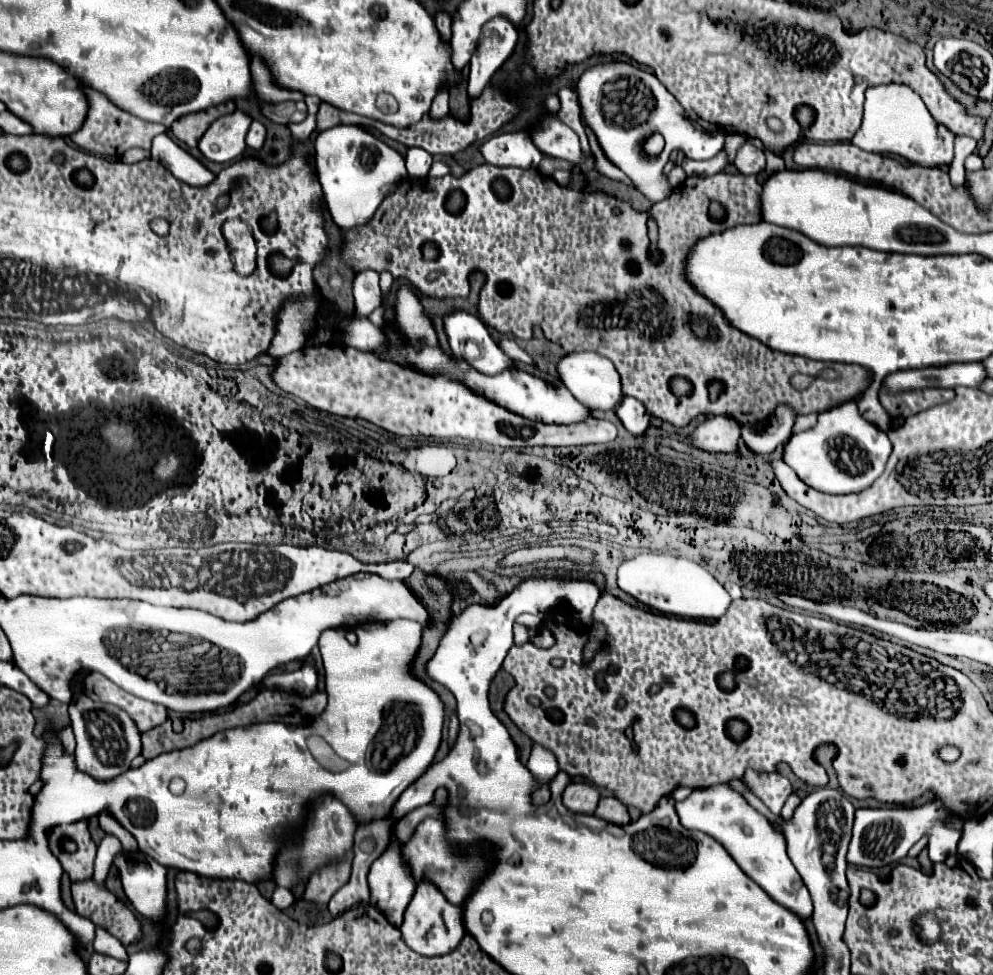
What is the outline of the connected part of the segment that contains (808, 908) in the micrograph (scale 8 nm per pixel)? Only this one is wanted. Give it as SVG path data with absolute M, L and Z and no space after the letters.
M717 784L707 790L693 792L687 800L677 802L675 810L685 828L701 830L701 832L713 836L717 842L721 842L723 848L731 854L731 858L737 862L737 866L755 884L759 884L777 904L785 906L787 910L797 914L801 920L811 918L811 914L813 914L811 896L787 856L785 836L781 832L773 830L769 820L765 816L761 816L755 808L751 808L743 796L739 796L727 784Z

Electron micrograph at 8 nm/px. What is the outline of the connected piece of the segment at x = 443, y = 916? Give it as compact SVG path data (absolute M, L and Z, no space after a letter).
M421 882L413 894L413 900L409 902L405 910L405 920L401 924L403 940L405 944L423 956L443 956L457 948L461 938L465 936L463 928L463 916L461 910L445 900L445 896L429 882Z

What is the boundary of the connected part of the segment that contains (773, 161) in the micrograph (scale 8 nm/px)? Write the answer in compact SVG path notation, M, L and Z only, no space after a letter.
M766 152L766 170L768 172L779 172L785 169L784 161L781 156L771 152Z

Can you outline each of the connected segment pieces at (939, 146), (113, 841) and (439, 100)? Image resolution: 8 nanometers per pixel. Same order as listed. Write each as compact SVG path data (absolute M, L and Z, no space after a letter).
M903 84L873 86L865 92L865 114L861 128L853 136L853 144L877 154L903 156L919 166L941 166L953 160L953 138L955 134L947 126L939 126L921 98Z
M104 836L103 840L101 840L101 844L99 844L99 848L97 848L95 874L93 874L93 878L95 878L99 884L105 882L107 872L109 872L109 868L111 868L111 864L113 864L113 858L117 856L119 850L121 850L121 842L119 842L117 838Z
M441 90L441 94L437 94L437 98L431 104L431 112L435 118L443 118L449 112L449 94L447 90Z

